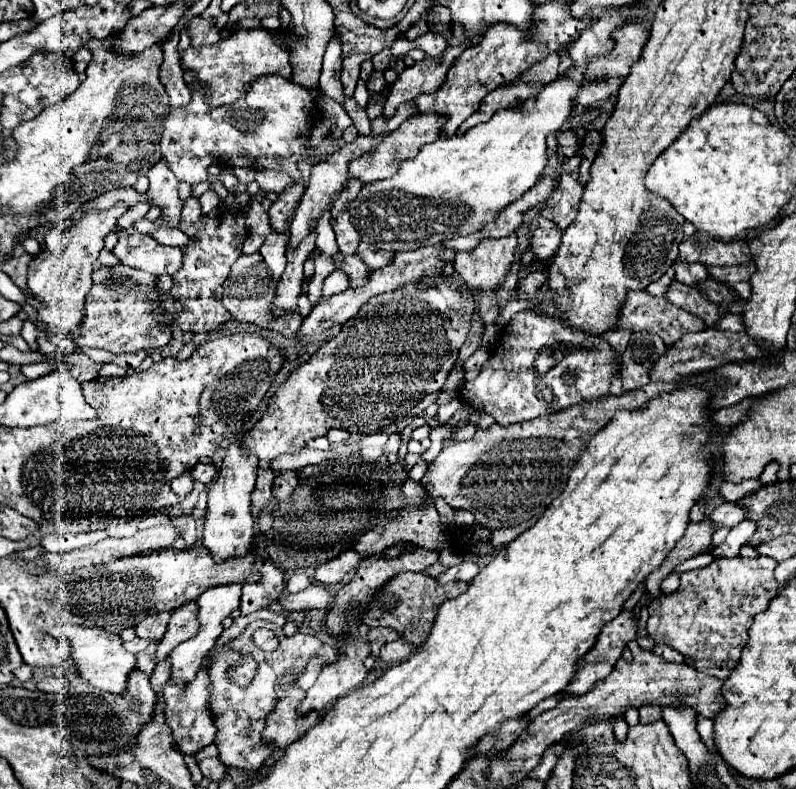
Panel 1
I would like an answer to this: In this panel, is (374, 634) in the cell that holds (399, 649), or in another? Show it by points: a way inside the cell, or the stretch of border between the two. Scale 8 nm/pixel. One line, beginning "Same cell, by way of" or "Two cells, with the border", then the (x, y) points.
Two cells, with the border (379, 657), (379, 653), (382, 649), (382, 646), (385, 646), (386, 644), (389, 644), (390, 642), (393, 642), (394, 640), (397, 640), (400, 637)

